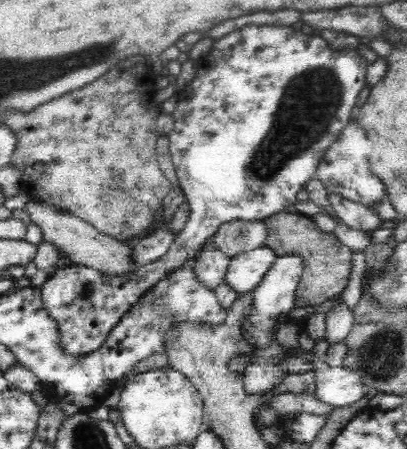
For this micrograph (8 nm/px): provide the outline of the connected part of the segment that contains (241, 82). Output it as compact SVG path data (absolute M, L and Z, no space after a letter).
M243 27L239 31L233 31L229 35L221 36L220 38L213 38L212 48L198 59L198 66L196 74L190 83L183 87L183 89L176 94L178 104L171 115L173 116L173 129L167 134L168 144L170 147L171 162L178 177L180 187L184 191L186 202L189 205L190 214L185 224L185 227L175 236L173 243L171 243L167 253L152 263L136 267L135 271L130 272L127 276L111 277L109 275L101 274L101 272L87 266L70 266L67 269L58 268L53 275L48 277L48 280L42 285L41 294L43 299L43 306L49 312L49 315L57 323L59 332L61 332L61 346L68 355L74 357L85 356L87 353L96 351L109 337L110 332L116 327L121 317L129 311L136 304L136 302L144 295L145 291L153 288L160 280L177 270L178 267L187 264L193 260L197 249L205 244L205 239L211 237L217 226L225 224L227 221L244 220L244 221L261 221L275 213L285 213L285 209L289 209L289 205L294 205L296 201L297 192L303 189L303 185L315 177L315 169L319 165L320 159L323 159L325 151L333 141L337 141L339 131L351 121L351 111L355 107L357 95L359 91L365 87L365 71L367 71L367 61L361 53L356 49L343 49L335 53L333 49L328 47L328 44L322 37L317 35L305 35L299 33L297 29L291 27Z

